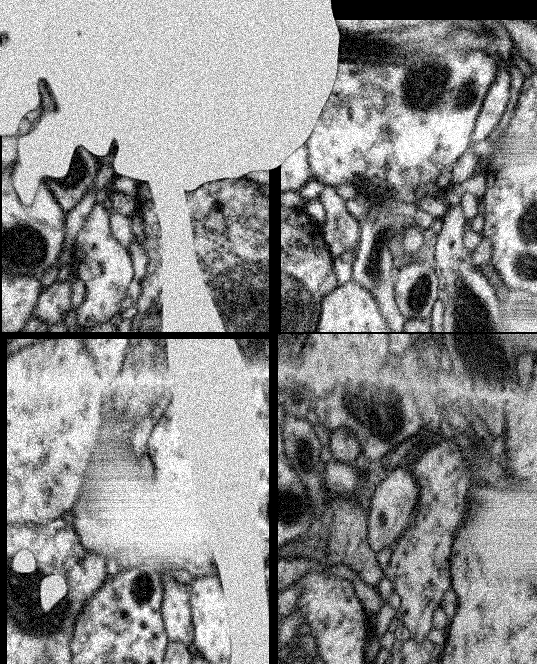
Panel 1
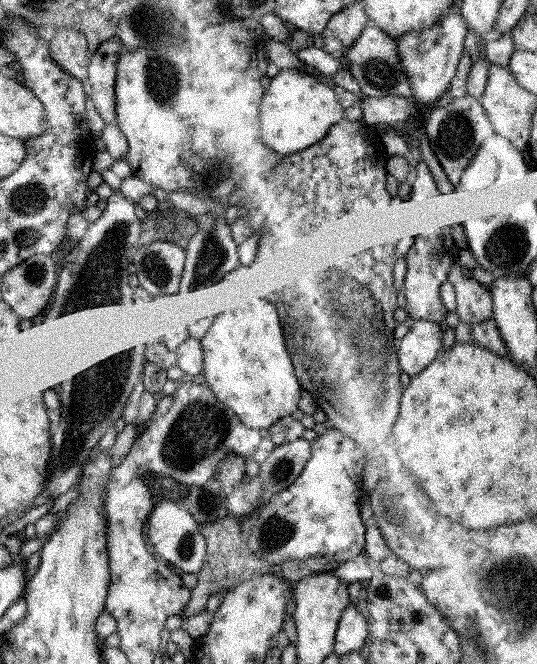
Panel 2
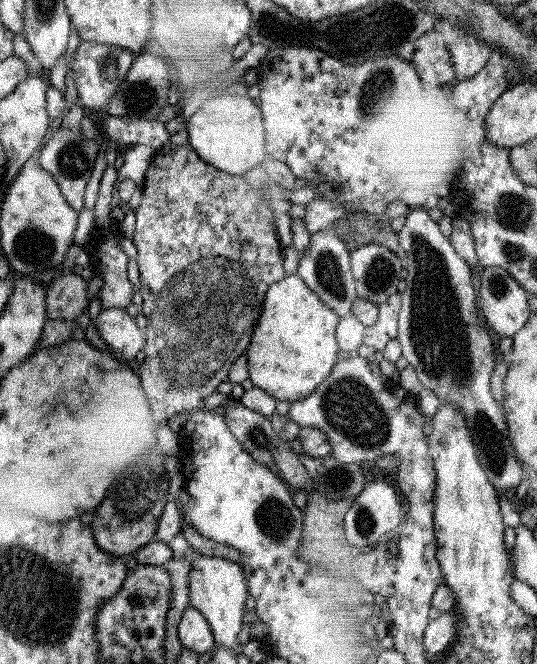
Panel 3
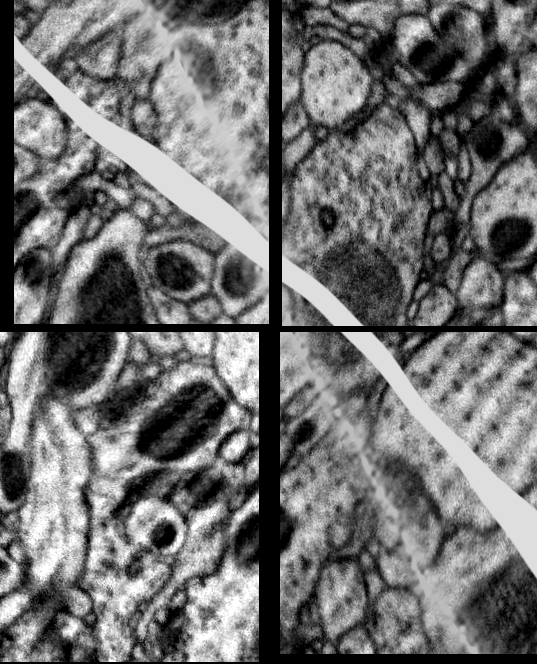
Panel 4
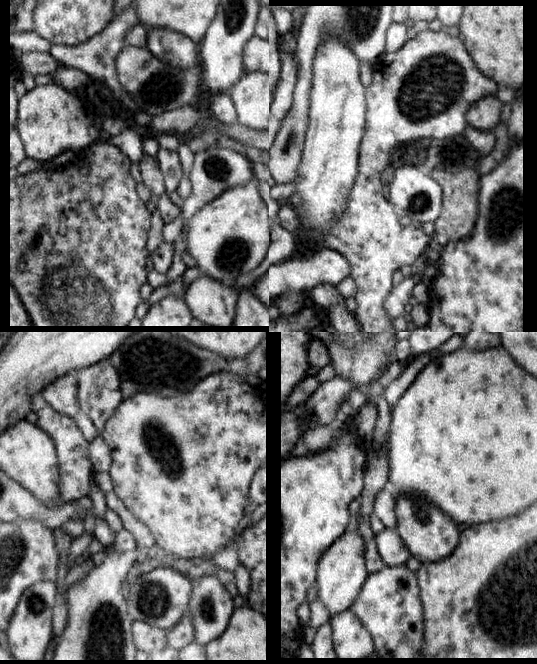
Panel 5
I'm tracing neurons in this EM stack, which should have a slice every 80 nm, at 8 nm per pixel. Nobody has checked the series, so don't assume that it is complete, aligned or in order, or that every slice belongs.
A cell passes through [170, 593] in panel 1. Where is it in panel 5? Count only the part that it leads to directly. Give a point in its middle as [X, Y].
[352, 642]

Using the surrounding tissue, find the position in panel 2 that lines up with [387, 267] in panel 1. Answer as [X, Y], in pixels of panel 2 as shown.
[197, 249]

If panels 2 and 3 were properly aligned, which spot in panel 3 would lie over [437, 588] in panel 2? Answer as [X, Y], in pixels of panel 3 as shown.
[109, 569]

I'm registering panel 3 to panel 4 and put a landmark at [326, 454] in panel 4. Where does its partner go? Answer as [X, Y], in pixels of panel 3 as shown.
[221, 451]

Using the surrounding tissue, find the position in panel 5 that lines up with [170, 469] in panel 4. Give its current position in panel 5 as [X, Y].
[421, 134]

